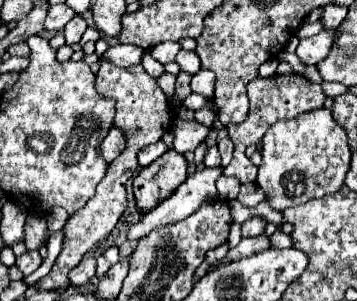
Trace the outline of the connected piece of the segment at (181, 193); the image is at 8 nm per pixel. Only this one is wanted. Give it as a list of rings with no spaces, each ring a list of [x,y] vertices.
[[[205,168],[201,172],[193,172],[163,204],[151,212],[145,212],[143,218],[129,228],[127,242],[137,242],[157,226],[175,224],[191,216],[207,196],[217,194],[215,180],[221,176],[221,172],[221,168]]]

